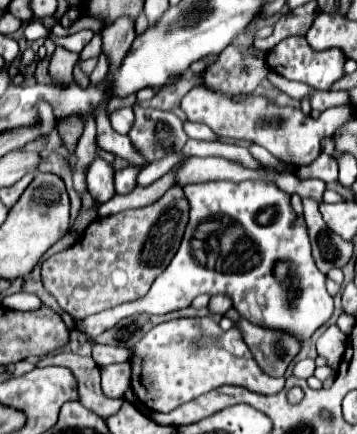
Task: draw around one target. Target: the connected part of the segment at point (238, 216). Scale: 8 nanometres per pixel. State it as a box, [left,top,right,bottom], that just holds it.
[79,180,333,344]

